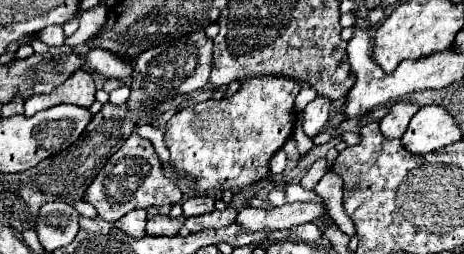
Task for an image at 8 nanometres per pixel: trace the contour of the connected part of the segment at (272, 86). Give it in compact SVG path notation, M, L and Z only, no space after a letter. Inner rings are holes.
M254 76L244 80L240 90L230 98L206 100L182 108L166 122L164 130L172 166L192 174L198 192L244 188L266 178L272 156L294 132L294 98L298 92L300 84L296 80Z

